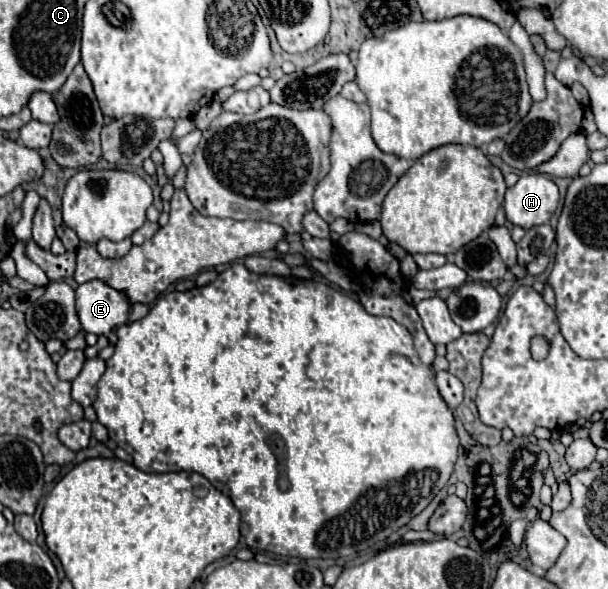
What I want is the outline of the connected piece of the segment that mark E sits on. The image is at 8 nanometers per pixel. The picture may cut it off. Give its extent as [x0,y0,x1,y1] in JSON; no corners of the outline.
[77,281,129,345]

